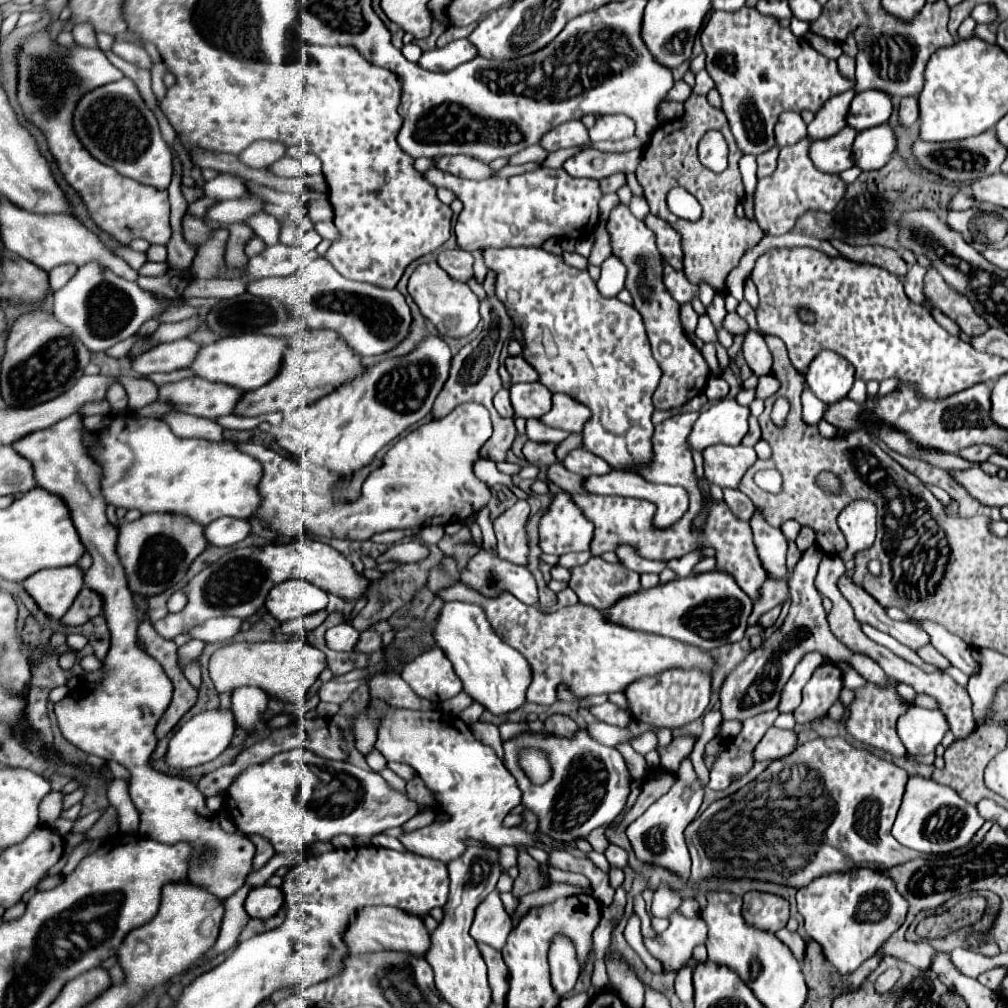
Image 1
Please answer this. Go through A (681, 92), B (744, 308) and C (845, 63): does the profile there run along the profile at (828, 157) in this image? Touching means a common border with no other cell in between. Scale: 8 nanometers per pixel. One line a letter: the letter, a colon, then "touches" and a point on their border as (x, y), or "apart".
A: apart
B: apart
C: apart

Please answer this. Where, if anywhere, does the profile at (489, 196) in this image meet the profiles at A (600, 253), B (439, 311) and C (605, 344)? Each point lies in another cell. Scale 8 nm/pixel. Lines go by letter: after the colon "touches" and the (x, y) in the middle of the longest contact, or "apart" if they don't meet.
A: touches (593, 228)
B: touches (447, 272)
C: touches (512, 246)

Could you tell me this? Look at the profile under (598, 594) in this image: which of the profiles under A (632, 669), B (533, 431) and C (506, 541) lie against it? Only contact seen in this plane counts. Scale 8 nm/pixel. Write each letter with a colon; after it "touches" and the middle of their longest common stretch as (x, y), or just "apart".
A: touches (590, 605)
B: apart
C: apart

